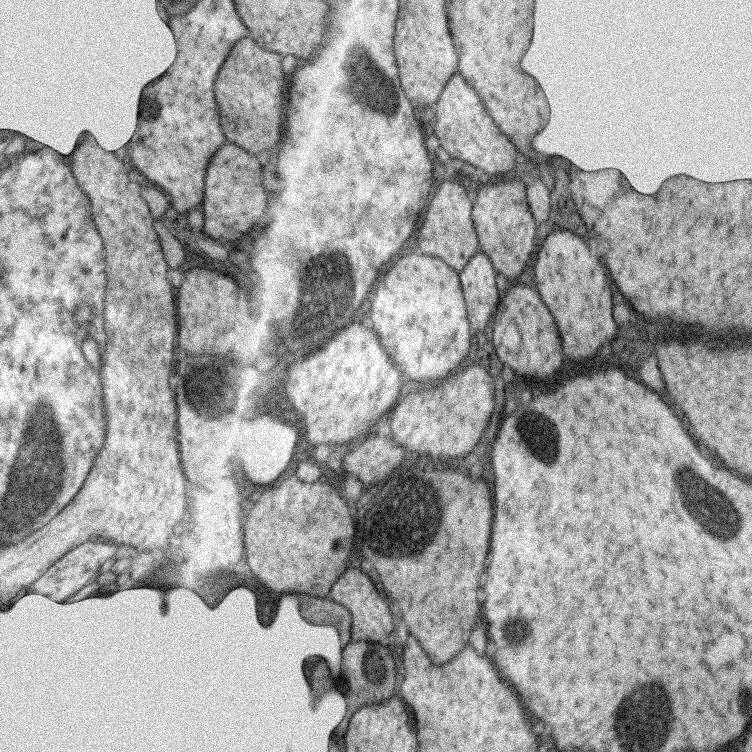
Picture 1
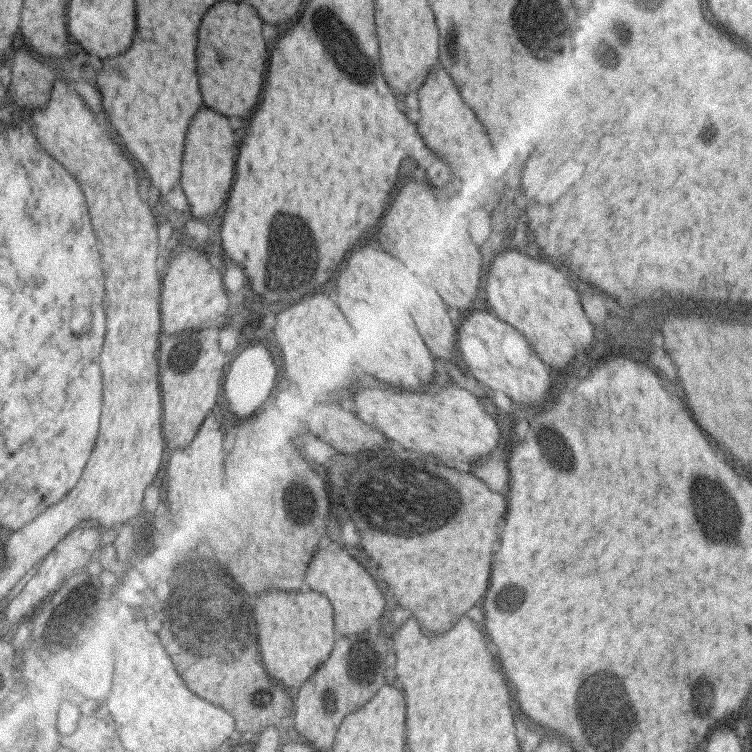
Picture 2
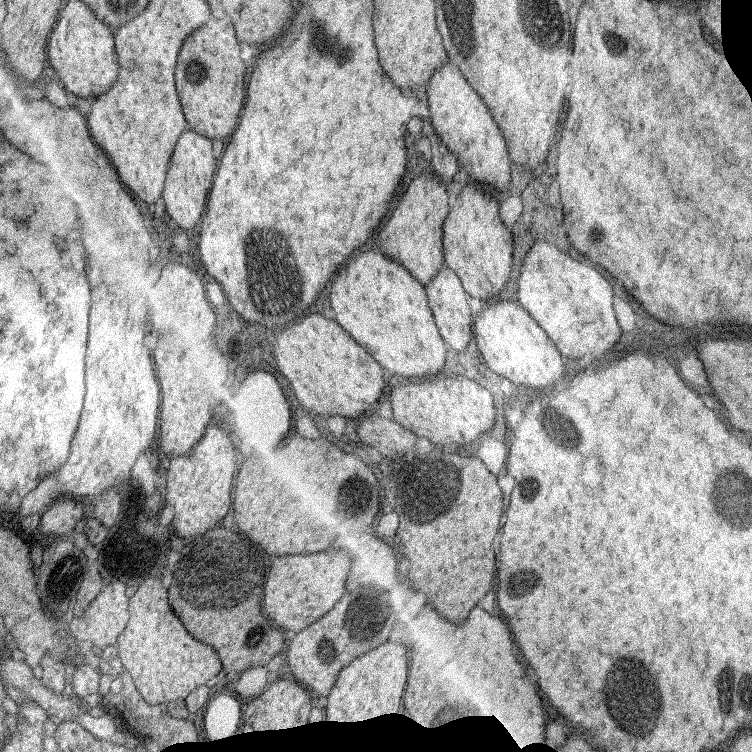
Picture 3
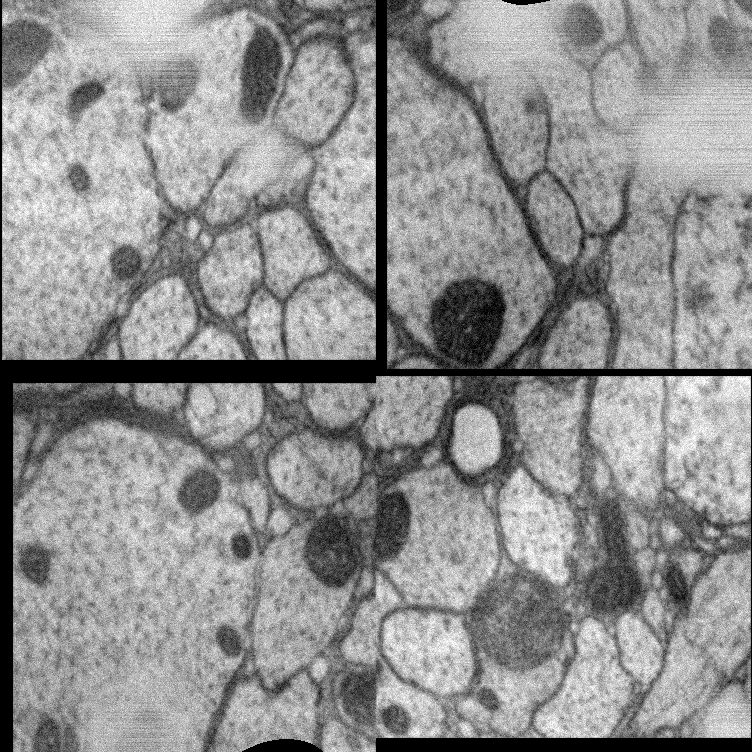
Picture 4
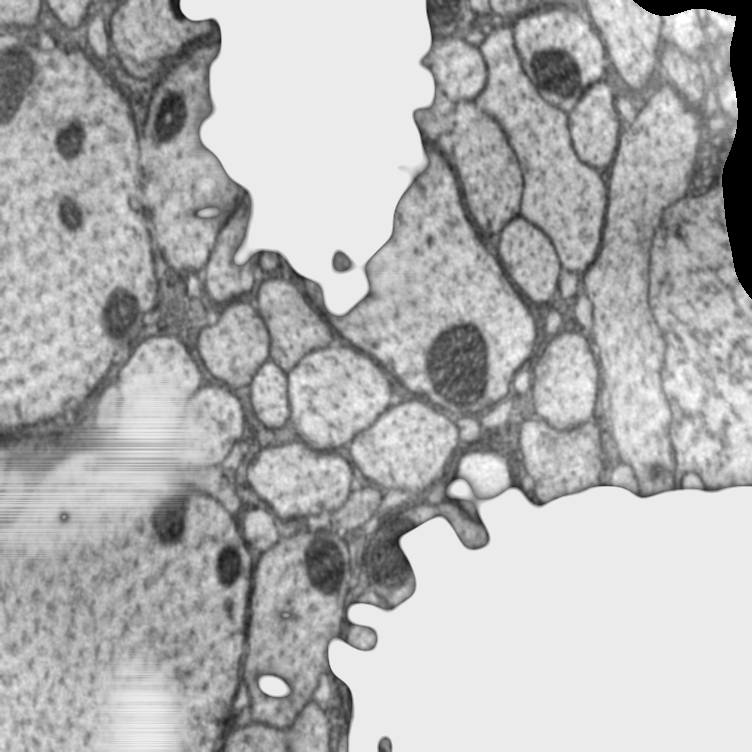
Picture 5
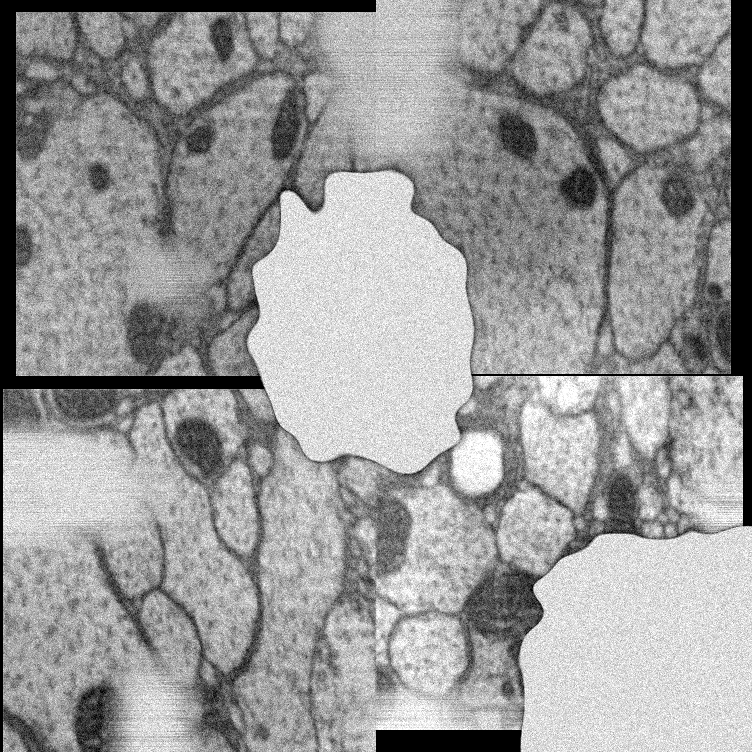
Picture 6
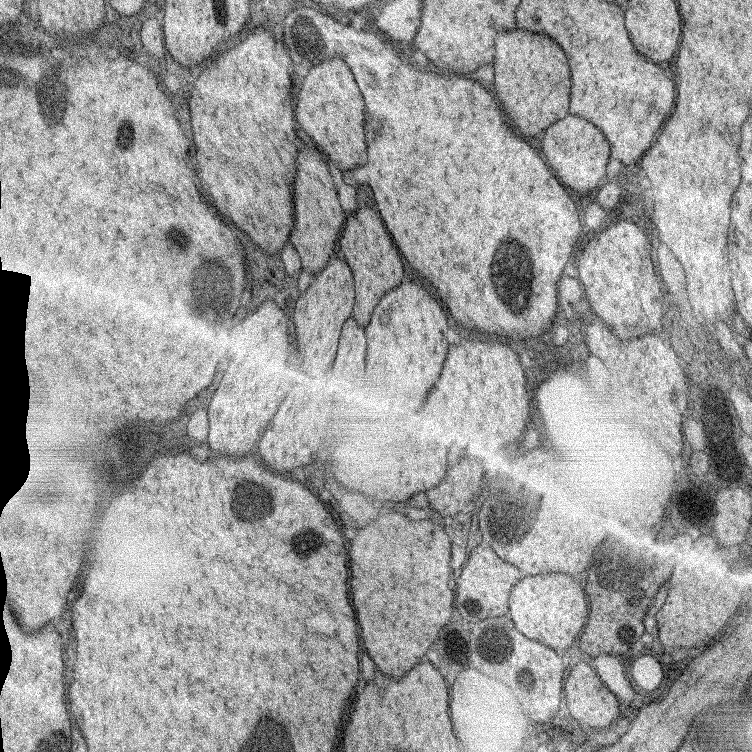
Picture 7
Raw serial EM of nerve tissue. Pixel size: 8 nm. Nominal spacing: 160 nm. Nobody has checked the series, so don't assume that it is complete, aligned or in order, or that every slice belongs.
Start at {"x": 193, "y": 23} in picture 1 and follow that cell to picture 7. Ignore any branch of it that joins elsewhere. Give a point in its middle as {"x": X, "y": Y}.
{"x": 609, "y": 82}

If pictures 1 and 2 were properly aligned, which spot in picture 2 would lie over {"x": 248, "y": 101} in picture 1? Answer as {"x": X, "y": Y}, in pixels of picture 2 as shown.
{"x": 224, "y": 50}

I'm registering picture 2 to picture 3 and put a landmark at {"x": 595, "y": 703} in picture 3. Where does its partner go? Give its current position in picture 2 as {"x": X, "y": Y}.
{"x": 568, "y": 726}

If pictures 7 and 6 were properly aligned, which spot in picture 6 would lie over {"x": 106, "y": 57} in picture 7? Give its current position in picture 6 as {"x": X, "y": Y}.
{"x": 85, "y": 115}

